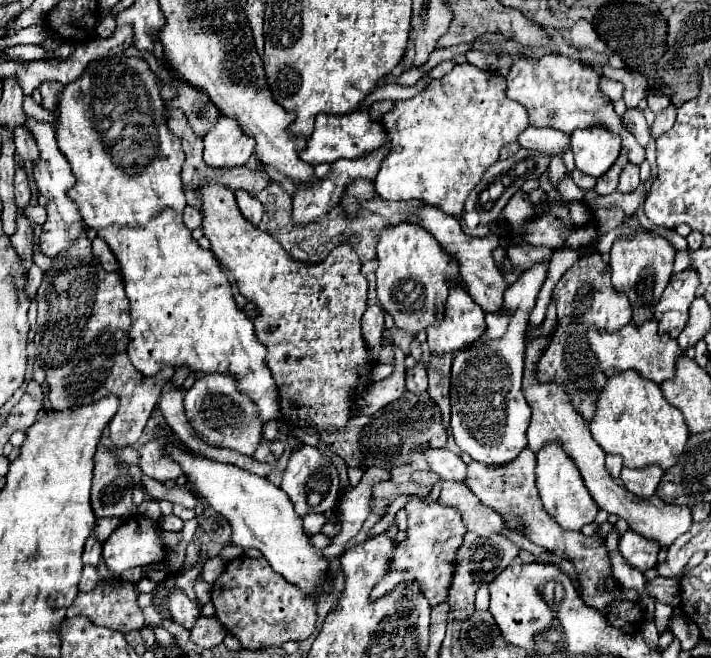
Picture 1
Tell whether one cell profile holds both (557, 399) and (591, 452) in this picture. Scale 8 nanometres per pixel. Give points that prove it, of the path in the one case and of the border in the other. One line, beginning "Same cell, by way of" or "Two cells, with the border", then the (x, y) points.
Same cell, by way of (572, 427)

